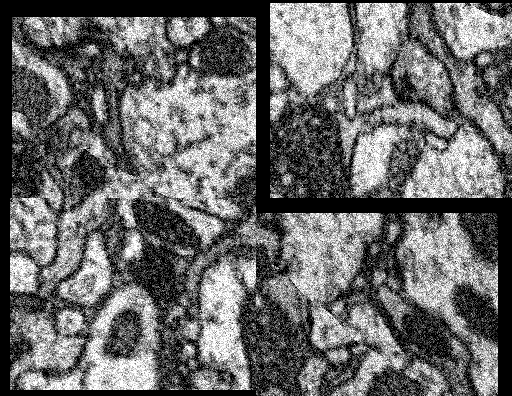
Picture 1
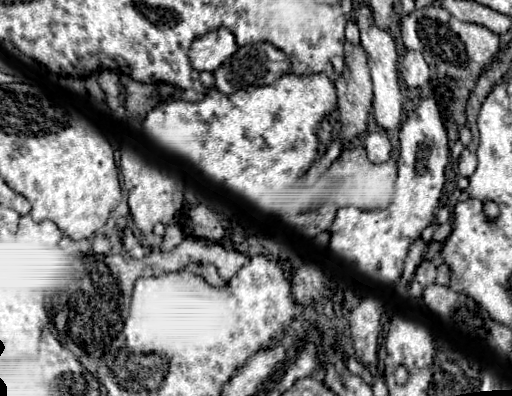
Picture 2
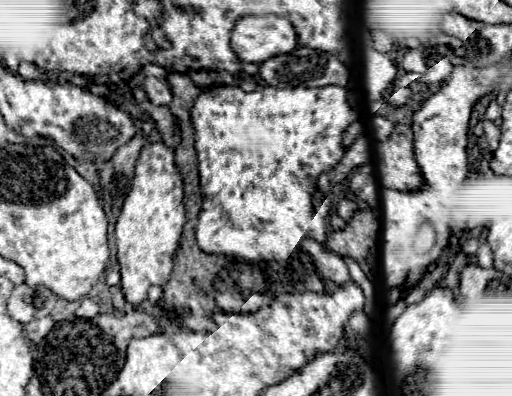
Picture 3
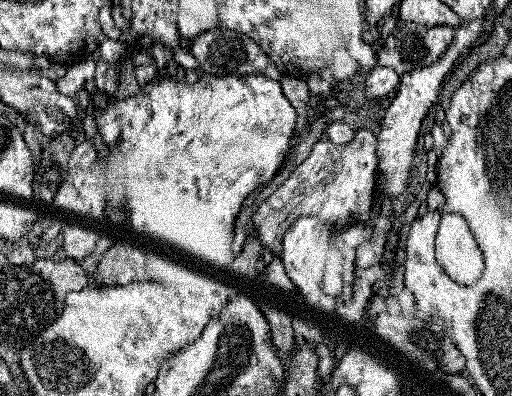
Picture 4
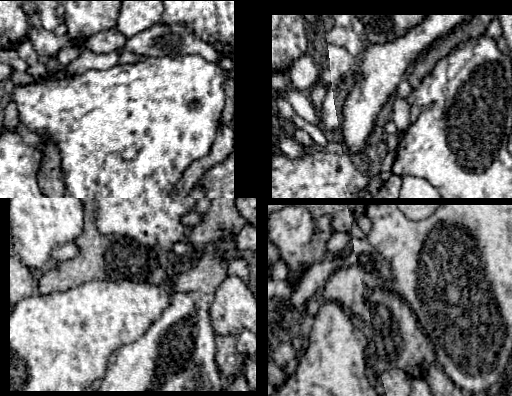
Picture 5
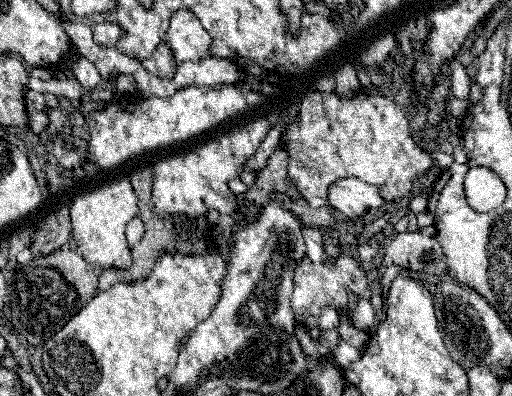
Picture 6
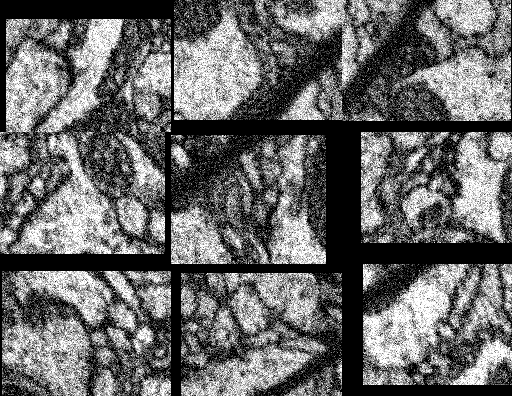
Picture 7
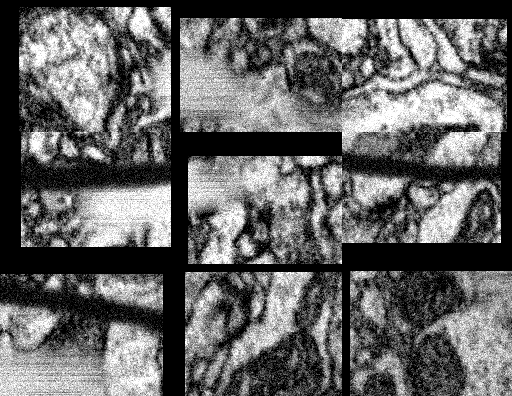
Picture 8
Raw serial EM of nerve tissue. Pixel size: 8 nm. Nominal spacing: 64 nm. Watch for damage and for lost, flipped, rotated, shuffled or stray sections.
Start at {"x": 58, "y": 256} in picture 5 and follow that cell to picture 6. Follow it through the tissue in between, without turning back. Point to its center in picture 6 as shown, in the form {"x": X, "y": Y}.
{"x": 134, "y": 231}

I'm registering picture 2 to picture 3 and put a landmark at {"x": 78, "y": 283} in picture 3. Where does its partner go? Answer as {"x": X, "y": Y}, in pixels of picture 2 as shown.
{"x": 84, "y": 215}

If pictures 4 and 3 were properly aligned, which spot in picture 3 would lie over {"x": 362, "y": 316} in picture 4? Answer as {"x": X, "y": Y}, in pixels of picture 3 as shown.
{"x": 444, "y": 266}

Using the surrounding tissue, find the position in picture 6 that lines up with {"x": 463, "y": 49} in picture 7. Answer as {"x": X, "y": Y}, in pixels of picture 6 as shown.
{"x": 106, "y": 290}

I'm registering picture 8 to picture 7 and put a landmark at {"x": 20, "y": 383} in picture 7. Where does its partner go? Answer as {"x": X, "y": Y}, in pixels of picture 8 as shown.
{"x": 32, "y": 95}

